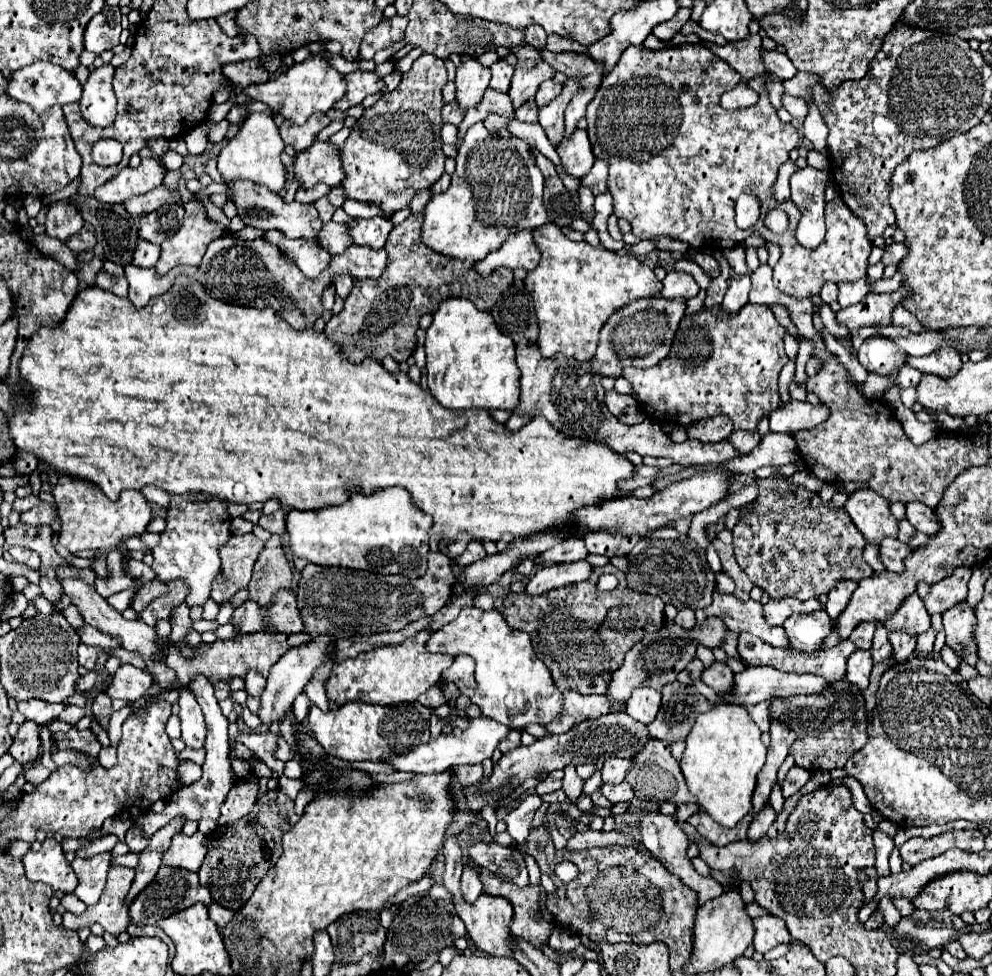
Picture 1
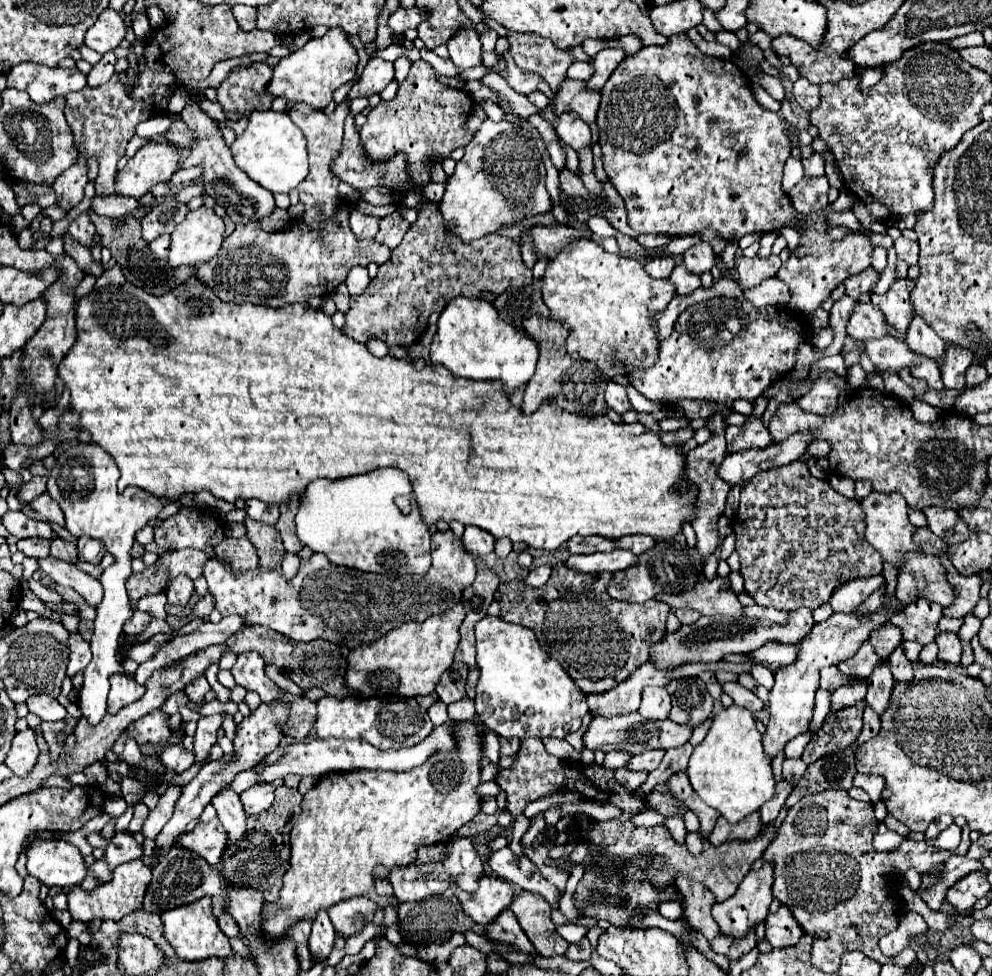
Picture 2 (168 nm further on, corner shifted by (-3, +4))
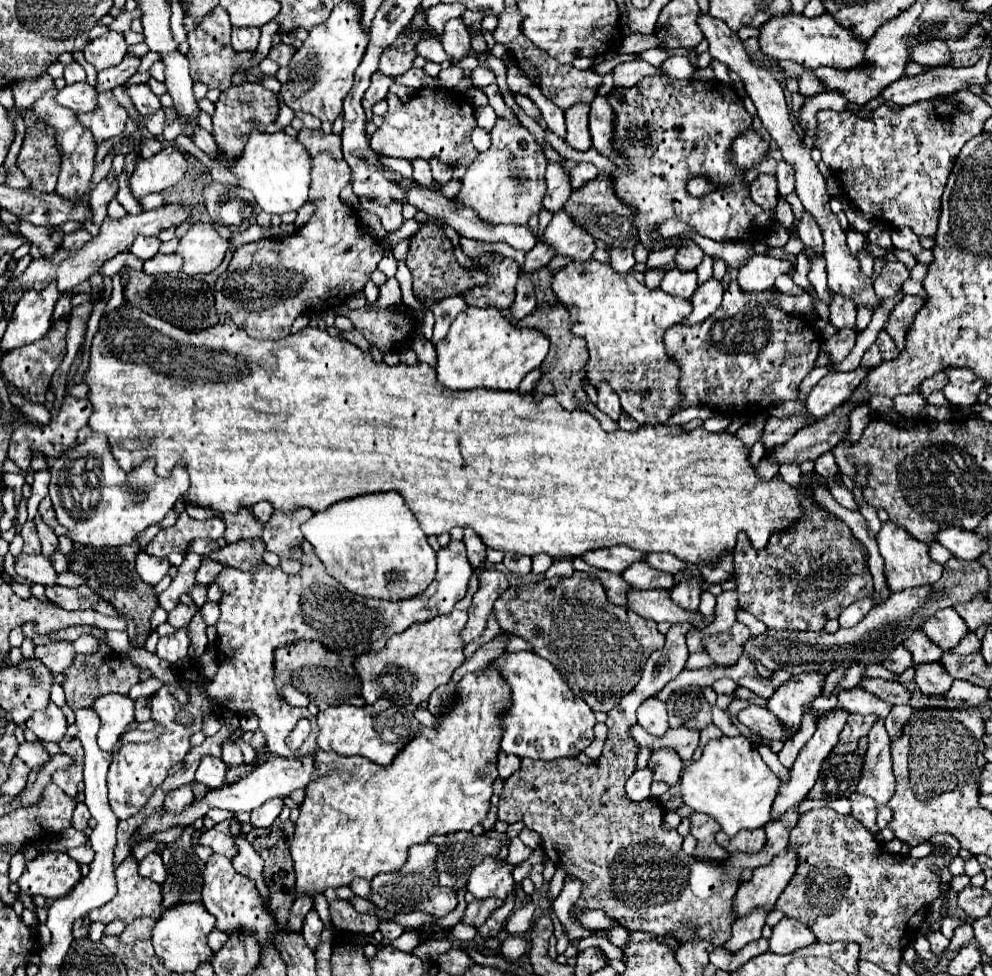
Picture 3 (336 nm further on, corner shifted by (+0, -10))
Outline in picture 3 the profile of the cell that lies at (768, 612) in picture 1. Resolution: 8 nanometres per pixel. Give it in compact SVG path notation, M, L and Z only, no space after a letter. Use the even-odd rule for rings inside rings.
M737 621L725 633L703 637L703 647L717 667L731 667L743 655L745 639L749 639L749 629Z

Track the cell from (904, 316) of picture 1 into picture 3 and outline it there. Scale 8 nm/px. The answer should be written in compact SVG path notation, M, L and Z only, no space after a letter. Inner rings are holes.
M941 371L941 373L937 373L937 375L933 375L933 377L929 377L929 379L925 379L923 383L921 383L921 393L923 393L923 397L927 397L929 393L933 393L933 391L941 391L945 385L947 385L947 375Z

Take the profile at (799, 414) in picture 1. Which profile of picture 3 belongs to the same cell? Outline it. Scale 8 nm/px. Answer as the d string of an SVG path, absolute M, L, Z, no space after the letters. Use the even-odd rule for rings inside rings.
M855 369L849 373L833 373L825 375L811 391L807 399L807 411L815 417L821 419L823 415L829 415L835 407L839 407L843 401L851 397L851 391L861 383L863 375L869 369ZM857 371L857 373L855 373Z

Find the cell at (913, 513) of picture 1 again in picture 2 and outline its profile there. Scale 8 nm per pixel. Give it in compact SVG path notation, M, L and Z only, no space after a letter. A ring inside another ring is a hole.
M926 507L922 509L928 521L928 529L944 539L946 543L960 543L968 537L968 527L966 523L958 517L956 511L952 509L938 509L938 507Z

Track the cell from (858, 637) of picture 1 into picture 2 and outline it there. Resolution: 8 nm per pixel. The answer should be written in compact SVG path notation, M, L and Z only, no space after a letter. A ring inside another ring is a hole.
M884 623L882 627L874 629L870 633L870 645L876 649L878 657L886 657L894 651L894 647L898 647L898 643L902 641L902 633L898 633L898 629L894 629L894 625Z

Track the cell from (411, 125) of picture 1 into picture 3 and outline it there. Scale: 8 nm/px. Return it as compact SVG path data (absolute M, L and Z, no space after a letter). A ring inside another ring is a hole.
M421 89L413 99L401 101L397 95L387 95L389 111L383 125L371 135L371 147L387 157L401 159L449 159L449 165L469 165L477 157L471 143L471 131L477 127L475 109L465 95L451 89Z

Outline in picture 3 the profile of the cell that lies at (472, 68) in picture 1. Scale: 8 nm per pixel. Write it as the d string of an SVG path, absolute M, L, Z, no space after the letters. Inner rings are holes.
M461 17L449 19L445 23L443 35L441 35L441 45L453 57L453 65L457 65L465 55L471 53L471 35Z

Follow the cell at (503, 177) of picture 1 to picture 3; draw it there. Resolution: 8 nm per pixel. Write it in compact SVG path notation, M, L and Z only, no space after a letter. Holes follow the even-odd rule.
M497 117L495 127L491 129L491 147L479 153L475 161L467 167L467 173L463 177L463 189L455 199L459 203L469 203L487 223L527 225L529 217L541 211L541 199L545 195L545 167L547 159L543 155L543 147L535 141L535 137L523 125Z

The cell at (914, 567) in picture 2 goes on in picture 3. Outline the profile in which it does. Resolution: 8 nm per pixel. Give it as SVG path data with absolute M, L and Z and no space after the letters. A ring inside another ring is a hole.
M951 609L939 611L939 615L935 615L935 619L929 619L923 625L923 631L943 651L951 651L953 647L957 647L959 641L969 633L963 619L959 619L959 615Z

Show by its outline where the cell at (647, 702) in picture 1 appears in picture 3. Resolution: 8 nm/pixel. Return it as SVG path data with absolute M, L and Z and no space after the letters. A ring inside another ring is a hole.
M655 697L641 703L641 707L637 709L637 719L639 719L639 725L643 725L651 735L657 735L657 737L669 729L665 703Z

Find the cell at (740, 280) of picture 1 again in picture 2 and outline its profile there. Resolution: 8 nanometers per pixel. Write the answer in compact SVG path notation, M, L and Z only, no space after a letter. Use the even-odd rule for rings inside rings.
M770 255L770 259L760 261L758 257L748 259L742 257L738 261L738 285L742 287L742 291L756 287L762 279L776 275L776 271L780 269L780 257L778 255Z

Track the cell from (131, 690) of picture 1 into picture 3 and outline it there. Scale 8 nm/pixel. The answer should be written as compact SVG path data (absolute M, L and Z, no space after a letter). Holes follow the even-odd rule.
M109 693L99 697L93 703L93 709L101 721L101 727L97 733L97 745L103 751L111 751L119 735L123 733L123 729L129 723L133 723L133 701L125 695Z

